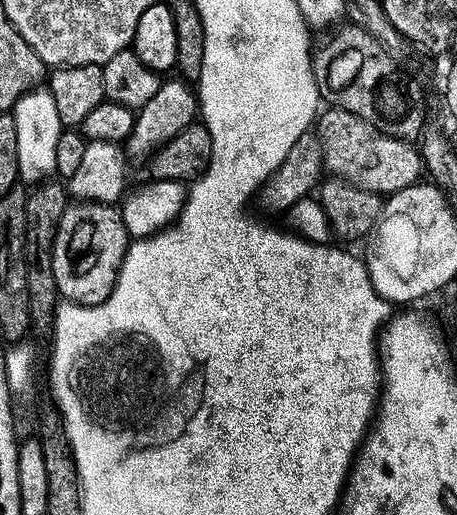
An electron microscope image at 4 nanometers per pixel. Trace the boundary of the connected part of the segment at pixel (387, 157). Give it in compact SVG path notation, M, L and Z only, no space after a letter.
M327 108L316 122L316 136L322 142L324 169L331 178L379 195L399 193L423 180L422 155L415 146L373 132L370 125L351 112Z

